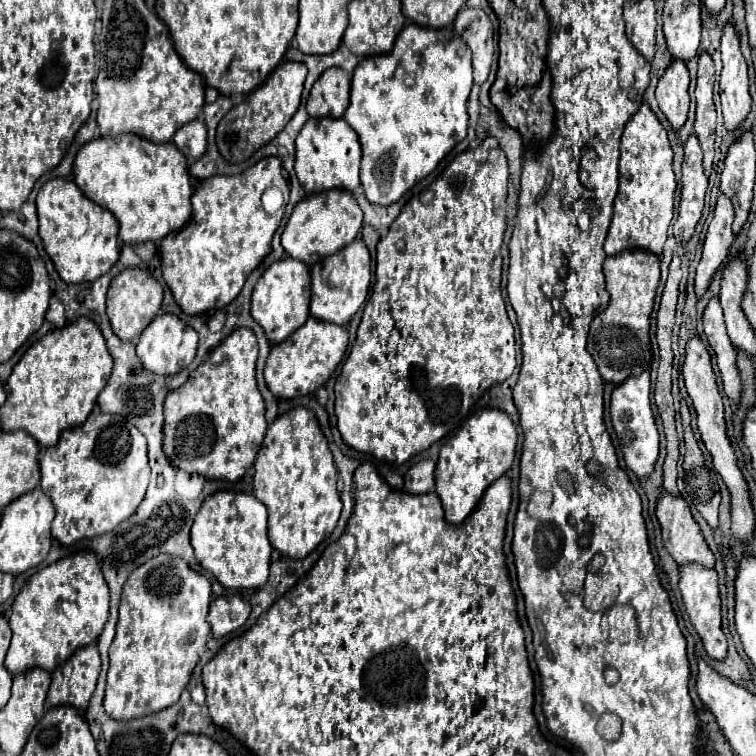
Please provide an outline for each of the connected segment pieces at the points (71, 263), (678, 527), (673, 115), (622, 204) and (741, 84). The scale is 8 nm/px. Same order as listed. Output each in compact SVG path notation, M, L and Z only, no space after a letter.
M54 178L46 182L36 198L36 206L44 250L64 282L94 282L116 264L120 256L116 216L82 196L72 178Z
M666 488L660 490L658 494L658 502L656 502L656 518L660 522L662 528L662 542L666 546L666 550L672 554L672 558L678 564L688 564L688 562L698 562L706 568L714 566L714 554L710 552L708 544L704 542L704 536L700 532L698 522L692 518L692 512L688 508L688 502L682 496L674 496L670 492L666 492Z
M672 60L672 64L662 74L656 86L656 100L660 110L666 114L668 122L674 130L682 128L688 114L688 68L682 60Z
M642 104L638 112L626 122L620 140L620 190L614 198L614 214L604 250L608 256L628 248L644 248L654 254L662 254L666 242L666 230L672 220L676 178L672 172L672 148L668 132L656 118L656 114Z
M728 22L722 28L722 40L720 40L720 52L722 52L722 74L720 74L720 98L722 98L722 114L724 114L724 126L726 130L736 130L744 118L750 112L752 98L748 94L748 64L740 52L740 38L732 22Z

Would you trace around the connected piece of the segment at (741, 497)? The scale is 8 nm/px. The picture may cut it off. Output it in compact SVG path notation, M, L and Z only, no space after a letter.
M690 336L690 340L686 342L686 354L684 354L684 364L682 364L682 376L686 382L686 390L688 396L692 398L696 416L698 416L698 432L702 436L702 442L706 446L706 450L712 454L712 462L714 468L720 472L722 480L726 482L730 494L732 494L732 532L736 538L742 540L750 540L754 534L754 514L752 514L752 506L750 506L750 496L748 496L748 486L744 482L744 476L740 472L740 468L736 466L736 454L730 446L730 440L726 436L726 426L724 426L724 406L722 406L722 398L716 386L716 376L712 372L712 364L710 364L710 354L706 350L706 346L702 344L700 336Z

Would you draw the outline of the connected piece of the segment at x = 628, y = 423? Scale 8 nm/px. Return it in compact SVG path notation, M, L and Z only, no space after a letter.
M642 372L640 376L630 376L630 380L624 380L622 384L614 388L612 400L610 400L610 420L620 440L626 466L640 478L652 474L654 462L658 458L658 430L654 424L652 408L650 408L650 374L648 372Z

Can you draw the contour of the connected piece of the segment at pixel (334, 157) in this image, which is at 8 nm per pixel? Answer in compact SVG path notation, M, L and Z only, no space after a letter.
M310 118L296 138L296 164L298 182L306 194L318 194L330 188L352 192L360 180L360 142L358 134L346 124L344 118Z

